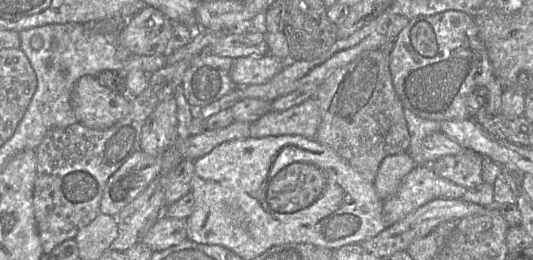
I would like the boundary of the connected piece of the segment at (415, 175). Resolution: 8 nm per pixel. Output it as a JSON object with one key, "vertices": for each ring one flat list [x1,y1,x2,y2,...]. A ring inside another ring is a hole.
{"vertices":[[431,164,415,165,395,194,384,200,386,228,436,199,462,199,467,189,439,177]]}

